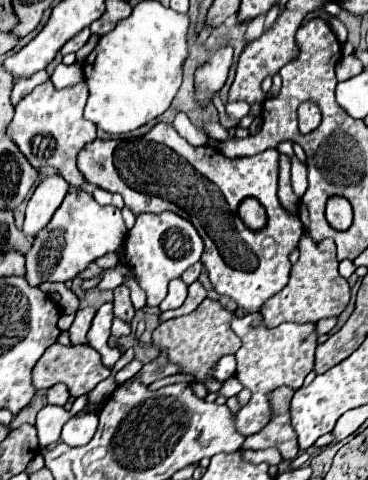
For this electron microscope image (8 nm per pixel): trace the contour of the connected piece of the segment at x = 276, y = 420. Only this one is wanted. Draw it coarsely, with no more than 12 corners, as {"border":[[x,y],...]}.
{"border":[[293,389],[269,393],[271,421],[245,437],[245,449],[277,447],[285,461],[299,455],[289,408]]}

